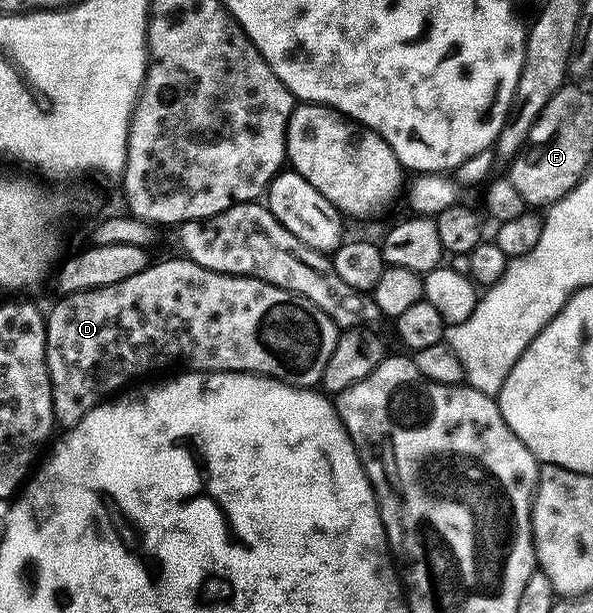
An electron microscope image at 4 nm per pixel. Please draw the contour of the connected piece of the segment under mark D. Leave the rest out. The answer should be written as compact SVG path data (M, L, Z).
M178 257L178 259L165 259L162 263L154 262L152 265L147 266L143 269L143 273L135 273L135 277L127 277L123 281L119 281L115 285L103 285L102 287L96 287L90 291L75 291L69 294L66 294L65 299L61 299L57 304L54 305L50 311L47 311L47 318L45 321L45 364L49 370L49 380L51 381L51 397L53 398L53 418L58 424L62 423L62 428L68 429L75 426L79 421L83 421L83 417L92 409L92 407L97 406L98 403L106 402L110 397L116 396L117 391L120 387L125 387L128 385L132 379L137 379L140 375L145 375L148 371L161 371L164 367L173 367L178 363L178 368L188 369L191 371L248 371L250 375L265 375L268 379L280 379L283 383L289 383L293 387L303 387L306 389L313 389L318 386L323 377L323 373L327 369L327 361L331 361L331 353L335 349L337 344L337 337L339 334L339 329L331 321L331 317L327 317L327 313L323 313L316 307L313 302L309 299L305 299L302 295L296 295L291 293L287 289L279 289L275 285L270 283L265 283L261 279L246 279L244 275L220 275L217 271L212 271L211 269L203 269L199 265L195 265L191 260Z

